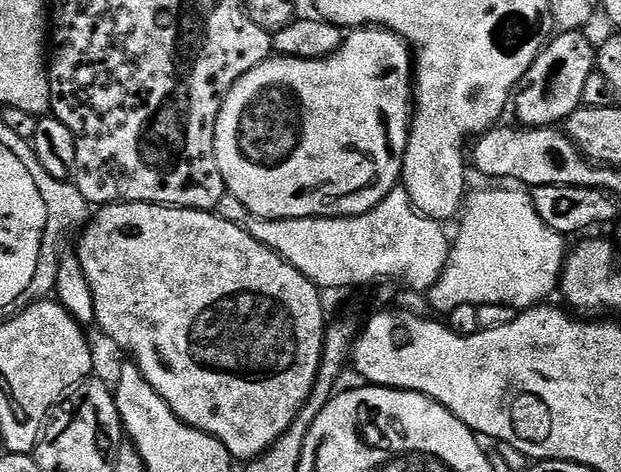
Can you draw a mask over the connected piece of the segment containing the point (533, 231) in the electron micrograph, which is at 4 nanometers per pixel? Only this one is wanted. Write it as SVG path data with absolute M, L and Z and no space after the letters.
M520 188L512 189L516 190L476 190L465 197L458 218L460 231L456 234L456 243L451 243L448 252L448 266L426 294L429 304L440 313L437 315L447 316L462 304L477 308L509 306L512 312L523 312L547 303L551 299L548 297L557 293L566 257L565 235L542 224L531 193Z

